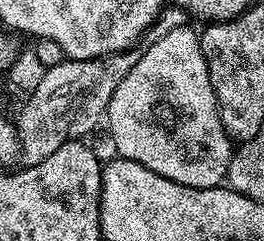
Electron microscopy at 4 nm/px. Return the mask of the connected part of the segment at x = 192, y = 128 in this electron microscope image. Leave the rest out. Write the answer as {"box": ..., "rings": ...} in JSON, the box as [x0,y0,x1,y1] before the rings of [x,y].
{"box":[105,25,232,189],"rings":[[[187,25],[172,29],[142,51],[132,73],[116,85],[105,118],[121,158],[131,159],[180,185],[208,189],[226,179],[232,140],[226,134],[208,77],[199,32]]]}

